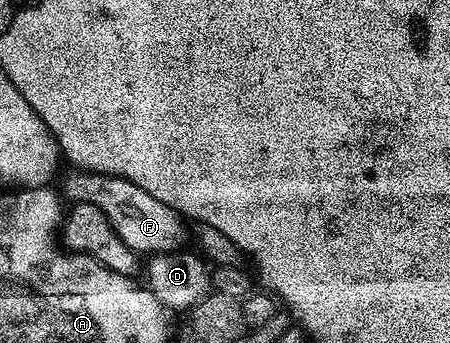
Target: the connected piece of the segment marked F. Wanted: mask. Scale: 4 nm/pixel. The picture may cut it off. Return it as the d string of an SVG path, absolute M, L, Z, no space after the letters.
M72 170L64 180L64 192L65 197L69 196L69 201L98 206L114 234L122 238L122 242L126 242L126 246L130 246L130 250L138 254L171 252L181 247L180 213L166 206L166 202L158 202L158 198L146 194L146 190L134 186L134 182L126 178L106 176L102 172Z

